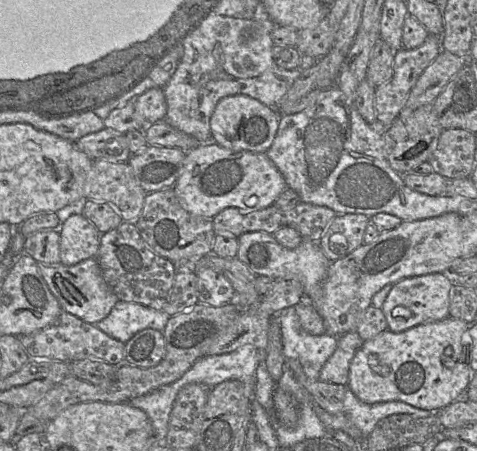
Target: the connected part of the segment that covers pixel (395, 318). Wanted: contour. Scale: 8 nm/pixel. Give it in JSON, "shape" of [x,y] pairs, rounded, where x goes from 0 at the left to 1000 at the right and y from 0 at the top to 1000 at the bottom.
{"shape":[[[899,605],[841,619],[824,630],[799,685],[811,729],[841,736],[872,721],[941,703],[943,647],[950,619],[939,605]]]}

